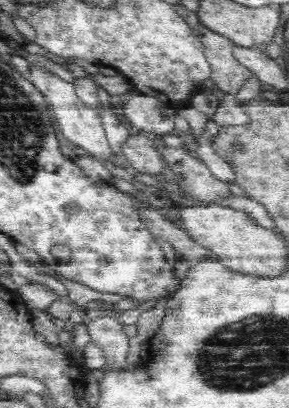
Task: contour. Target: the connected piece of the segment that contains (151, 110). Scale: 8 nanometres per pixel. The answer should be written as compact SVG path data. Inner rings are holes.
M137 92L132 98L128 98L121 110L123 120L140 130L154 132L158 136L167 135L174 130L176 109L153 96Z

